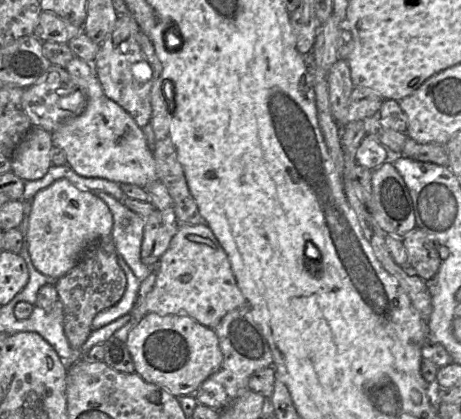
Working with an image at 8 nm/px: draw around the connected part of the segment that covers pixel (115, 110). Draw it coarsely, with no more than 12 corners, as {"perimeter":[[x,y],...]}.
{"perimeter":[[93,65],[64,69],[84,110],[51,134],[80,176],[157,180],[142,128]]}

